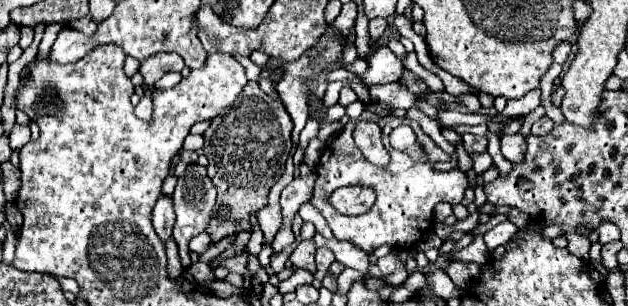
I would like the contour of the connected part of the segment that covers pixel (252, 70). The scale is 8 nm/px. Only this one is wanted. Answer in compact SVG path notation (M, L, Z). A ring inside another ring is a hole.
M233 56L245 69L248 80L258 81L260 79L261 68L253 63L248 57Z

